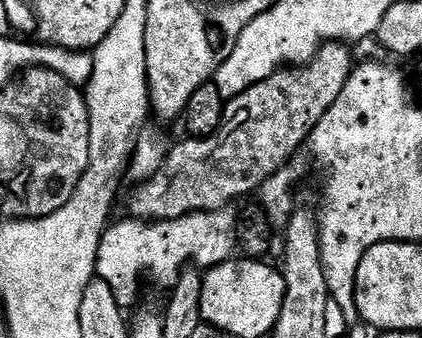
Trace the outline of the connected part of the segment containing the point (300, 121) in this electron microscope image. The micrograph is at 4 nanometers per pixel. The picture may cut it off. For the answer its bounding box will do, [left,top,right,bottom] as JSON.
[130,42,353,222]

